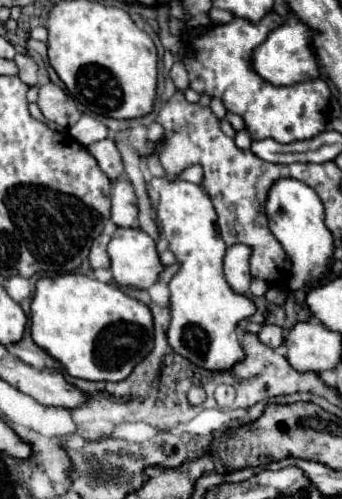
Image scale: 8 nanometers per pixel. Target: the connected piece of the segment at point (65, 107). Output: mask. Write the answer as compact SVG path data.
M48 82L40 86L38 102L36 102L44 114L44 118L64 130L74 126L78 118L82 116L76 108L76 102L54 82Z

